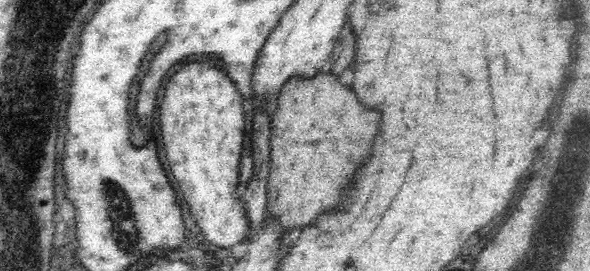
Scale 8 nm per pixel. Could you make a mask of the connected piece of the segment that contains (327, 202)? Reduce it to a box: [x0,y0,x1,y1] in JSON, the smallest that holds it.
[266,21,379,231]

